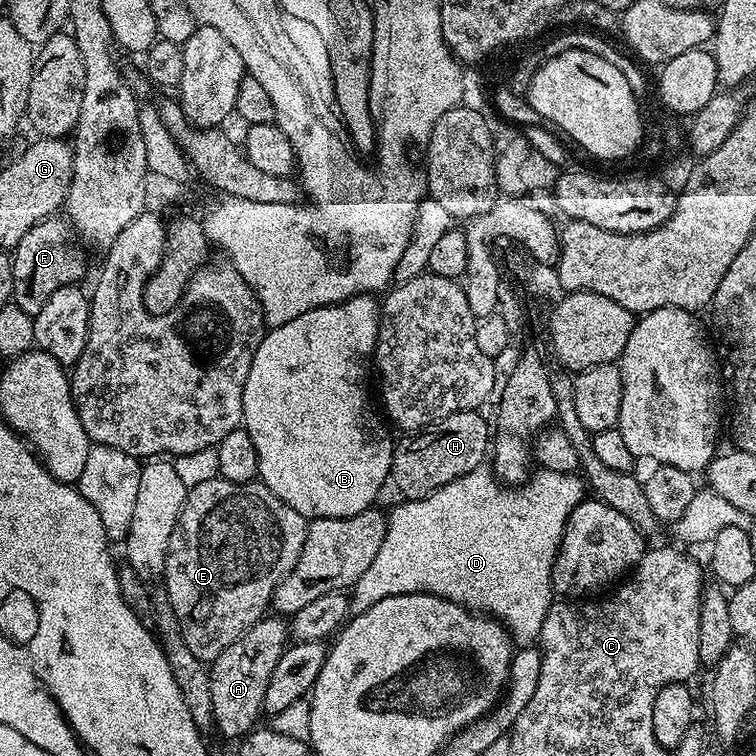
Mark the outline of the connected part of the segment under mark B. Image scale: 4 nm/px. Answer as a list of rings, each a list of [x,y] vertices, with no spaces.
[[[372,294],[352,296],[340,304],[327,304],[321,308],[306,310],[306,314],[298,314],[298,318],[290,318],[290,322],[269,327],[265,331],[261,344],[254,354],[247,375],[246,386],[242,390],[242,410],[244,418],[242,426],[254,438],[254,450],[258,450],[259,483],[265,484],[277,498],[286,502],[290,510],[298,510],[306,518],[321,520],[322,518],[350,518],[354,514],[362,514],[362,510],[373,507],[377,503],[376,495],[389,483],[392,471],[393,437],[388,437],[389,425],[382,419],[381,413],[372,409],[368,401],[368,388],[364,379],[370,372],[370,357],[376,351],[376,339],[380,329],[380,304]]]

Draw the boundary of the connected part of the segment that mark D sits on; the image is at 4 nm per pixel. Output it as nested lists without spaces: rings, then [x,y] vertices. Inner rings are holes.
[[[477,470],[462,474],[426,498],[404,500],[387,513],[386,538],[382,538],[382,546],[366,574],[350,589],[348,610],[352,616],[370,610],[382,598],[425,592],[499,620],[517,645],[532,646],[539,641],[542,622],[554,603],[552,567],[556,551],[560,549],[564,527],[574,506],[585,499],[585,489],[498,486],[495,479],[484,480],[482,473]]]

